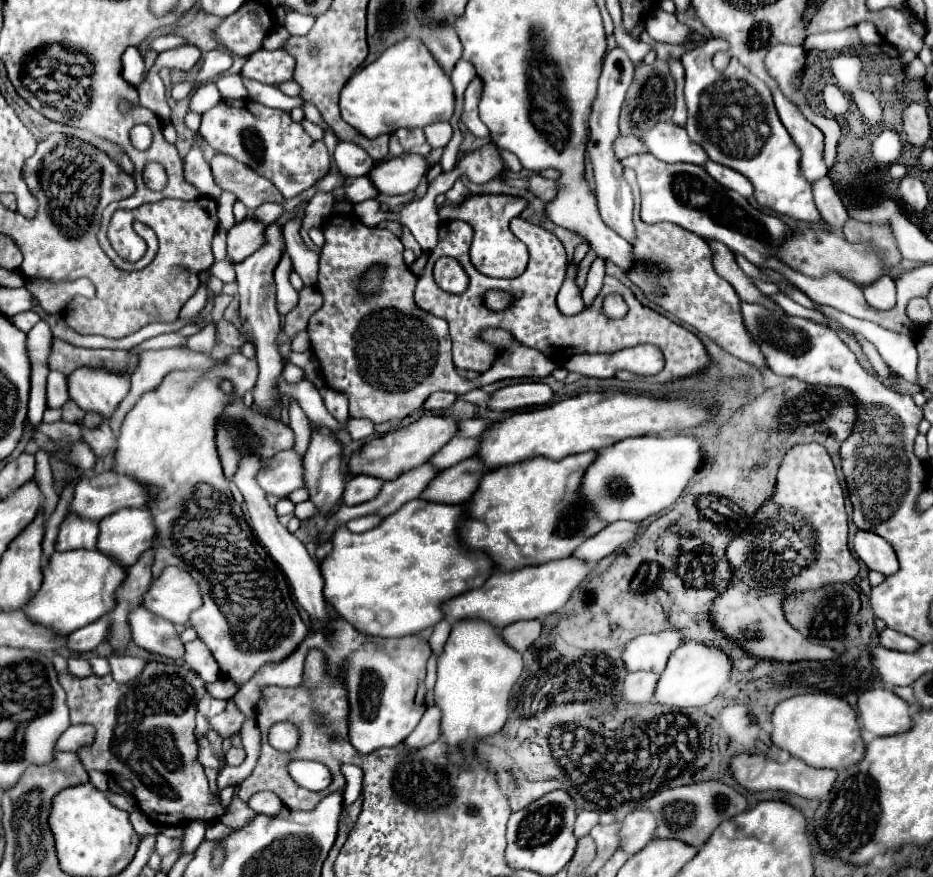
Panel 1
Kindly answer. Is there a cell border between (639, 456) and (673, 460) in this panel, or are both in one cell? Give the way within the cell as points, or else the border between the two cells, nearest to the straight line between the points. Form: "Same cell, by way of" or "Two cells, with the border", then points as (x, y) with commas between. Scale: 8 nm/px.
Same cell, by way of (656, 458)

